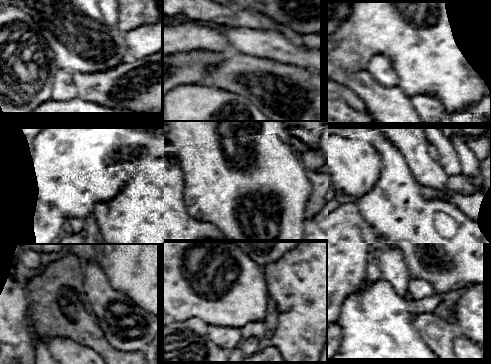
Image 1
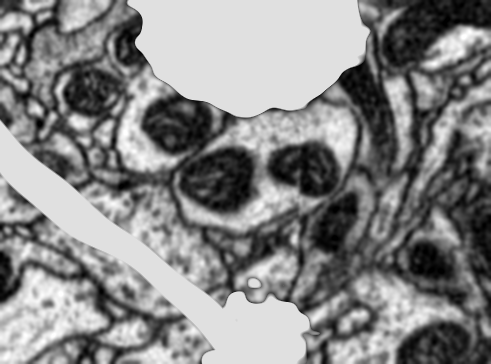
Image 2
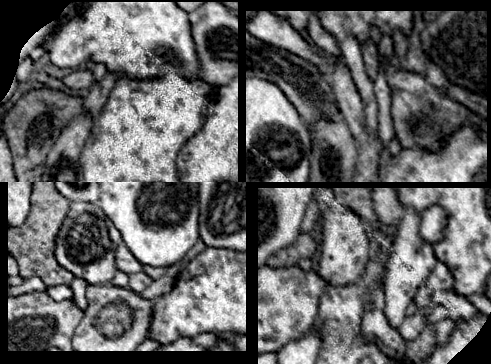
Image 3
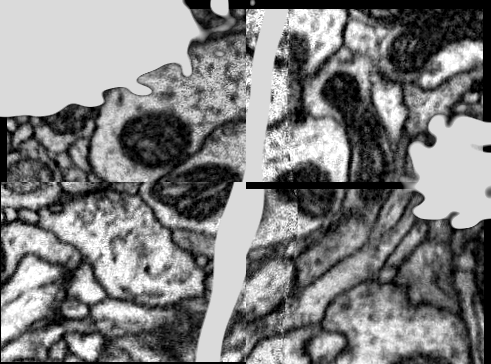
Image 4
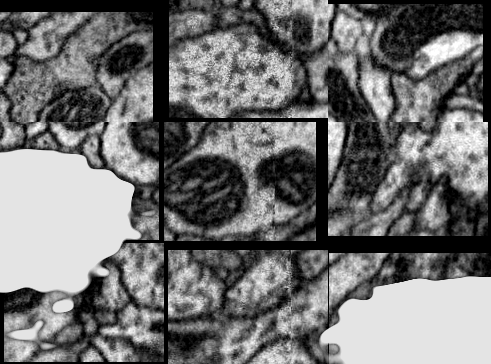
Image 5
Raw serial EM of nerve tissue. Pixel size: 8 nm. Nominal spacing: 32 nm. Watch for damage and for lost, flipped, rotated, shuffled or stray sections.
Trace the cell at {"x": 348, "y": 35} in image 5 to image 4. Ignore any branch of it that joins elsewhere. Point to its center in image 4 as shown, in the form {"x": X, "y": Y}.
{"x": 360, "y": 38}

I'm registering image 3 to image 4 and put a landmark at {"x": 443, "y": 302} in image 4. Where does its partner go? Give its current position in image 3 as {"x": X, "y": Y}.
{"x": 450, "y": 120}

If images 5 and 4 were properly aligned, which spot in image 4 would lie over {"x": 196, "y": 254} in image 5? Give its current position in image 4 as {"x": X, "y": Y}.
{"x": 173, "y": 240}

